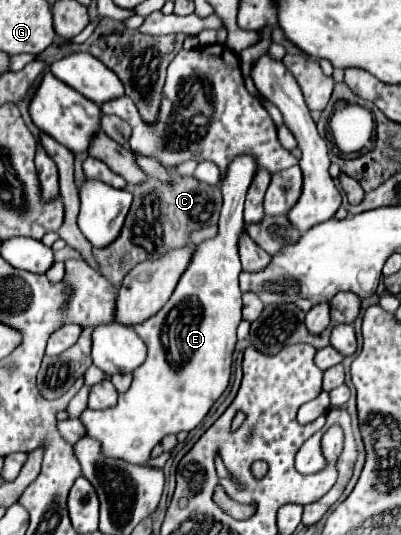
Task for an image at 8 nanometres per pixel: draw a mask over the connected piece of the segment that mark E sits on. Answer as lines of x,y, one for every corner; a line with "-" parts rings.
237,157
227,171
227,177
221,181
223,191
223,207
221,207
221,219
219,219
219,233
213,239
207,239
199,245
195,245
195,253
191,257
191,265
181,275
171,299
163,305
161,311
157,311
153,317
149,317
145,323
135,327
135,333
143,339
147,345
147,361
135,369
133,383
127,393
119,395
119,401
115,407
95,411
85,409
79,419
85,425
85,431
89,437
99,441
101,453
111,459
121,459
129,463
145,463
149,461
149,455
153,447
171,433
191,431
195,429
203,417
209,413
213,403
221,397
225,391
229,377
231,377
231,361
233,361
233,349
237,343
237,325
241,321
241,289
237,283
237,277
241,273
241,261
239,261
239,237
247,233
247,225
243,221
243,203
245,193
253,181
255,163
251,157

